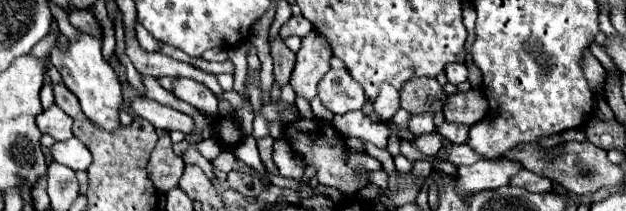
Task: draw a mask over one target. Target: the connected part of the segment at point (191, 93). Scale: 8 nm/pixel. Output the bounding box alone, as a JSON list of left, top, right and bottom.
[172,78,218,114]

